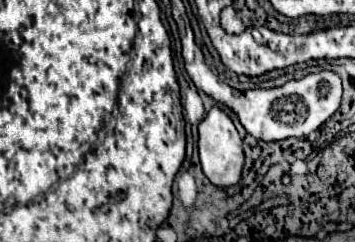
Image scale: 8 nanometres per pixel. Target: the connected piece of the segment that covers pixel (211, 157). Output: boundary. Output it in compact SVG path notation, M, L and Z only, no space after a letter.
M213 107L205 119L199 123L199 159L203 173L207 179L217 187L229 187L235 185L241 179L245 153L243 153L243 141L239 137L239 131L235 129L231 117L221 111L219 107Z

